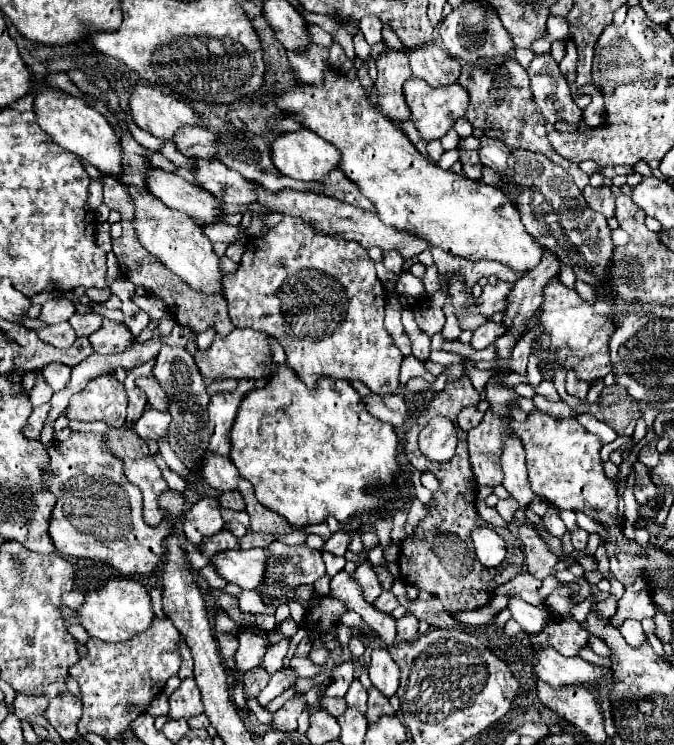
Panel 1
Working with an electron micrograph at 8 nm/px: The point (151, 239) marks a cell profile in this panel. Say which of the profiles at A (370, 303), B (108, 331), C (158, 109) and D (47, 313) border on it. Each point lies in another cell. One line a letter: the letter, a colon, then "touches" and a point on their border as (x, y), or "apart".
A: touches (221, 284)
B: apart
C: apart
D: apart

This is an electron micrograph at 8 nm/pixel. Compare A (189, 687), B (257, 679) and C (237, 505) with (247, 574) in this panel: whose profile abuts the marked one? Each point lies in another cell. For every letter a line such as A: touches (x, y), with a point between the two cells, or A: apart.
A: apart
B: apart
C: apart

